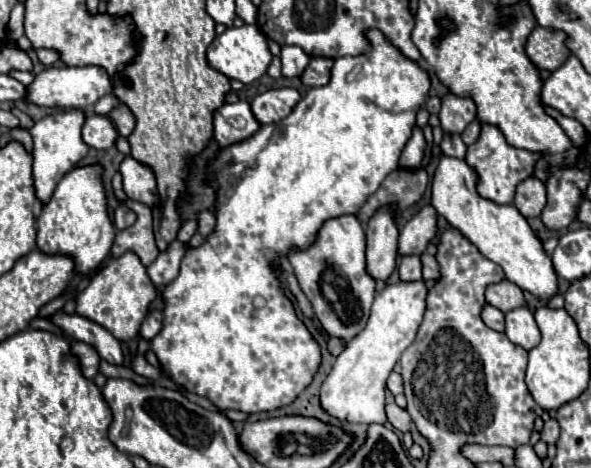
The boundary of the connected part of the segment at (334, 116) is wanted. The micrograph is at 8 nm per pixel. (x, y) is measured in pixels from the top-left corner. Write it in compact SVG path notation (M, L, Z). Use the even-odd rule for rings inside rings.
M367 29L365 37L371 45L371 51L363 51L357 57L339 57L339 59L335 59L333 69L331 69L331 79L325 87L309 89L309 93L299 101L299 105L293 109L293 113L289 117L285 117L283 121L273 123L273 125L263 125L259 129L259 133L253 135L251 139L235 143L229 149L221 150L211 164L211 184L216 189L214 208L217 209L217 227L207 237L207 243L203 243L197 249L187 249L187 253L181 261L179 277L173 283L167 285L167 289L163 293L163 299L165 299L163 329L151 341L151 349L157 355L165 375L169 375L175 383L183 385L187 391L211 399L221 409L239 409L243 413L275 411L283 405L289 405L313 381L313 375L315 375L315 371L319 367L319 361L321 361L319 345L315 343L315 339L311 337L307 327L297 319L293 303L281 291L279 275L275 271L271 271L269 265L271 265L271 261L277 261L277 259L285 257L291 247L299 247L299 249L309 247L315 239L315 233L319 231L319 227L325 219L339 217L339 215L345 215L345 213L353 213L353 215L357 213L357 209L367 201L367 197L373 195L379 189L383 179L393 169L397 169L399 155L401 155L405 143L409 141L409 137L413 133L415 115L425 105L427 93L431 89L429 73L417 61L411 61L399 49L395 49L395 45L391 45L391 41L387 41L387 37L379 29Z

